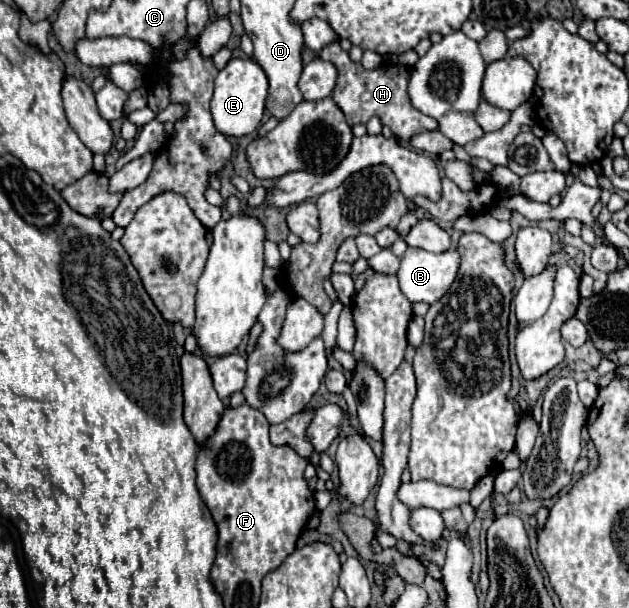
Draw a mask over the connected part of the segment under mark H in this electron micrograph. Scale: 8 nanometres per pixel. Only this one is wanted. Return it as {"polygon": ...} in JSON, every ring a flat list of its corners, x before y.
{"polygon":[[331,43,321,53,317,53,317,57,323,61,331,61,337,67,337,85,335,85,331,97,345,113,347,123,351,127,357,123,367,125,367,121,371,117,379,117,381,123,387,125,403,145,409,145,413,135,437,129,437,125,435,125,435,121,431,121,431,117,419,113,417,109,411,109,411,103,407,101,407,77,409,77,407,67,381,65,379,69,367,71,367,69,363,69,361,63,351,61,349,55,339,47,339,43]]}

